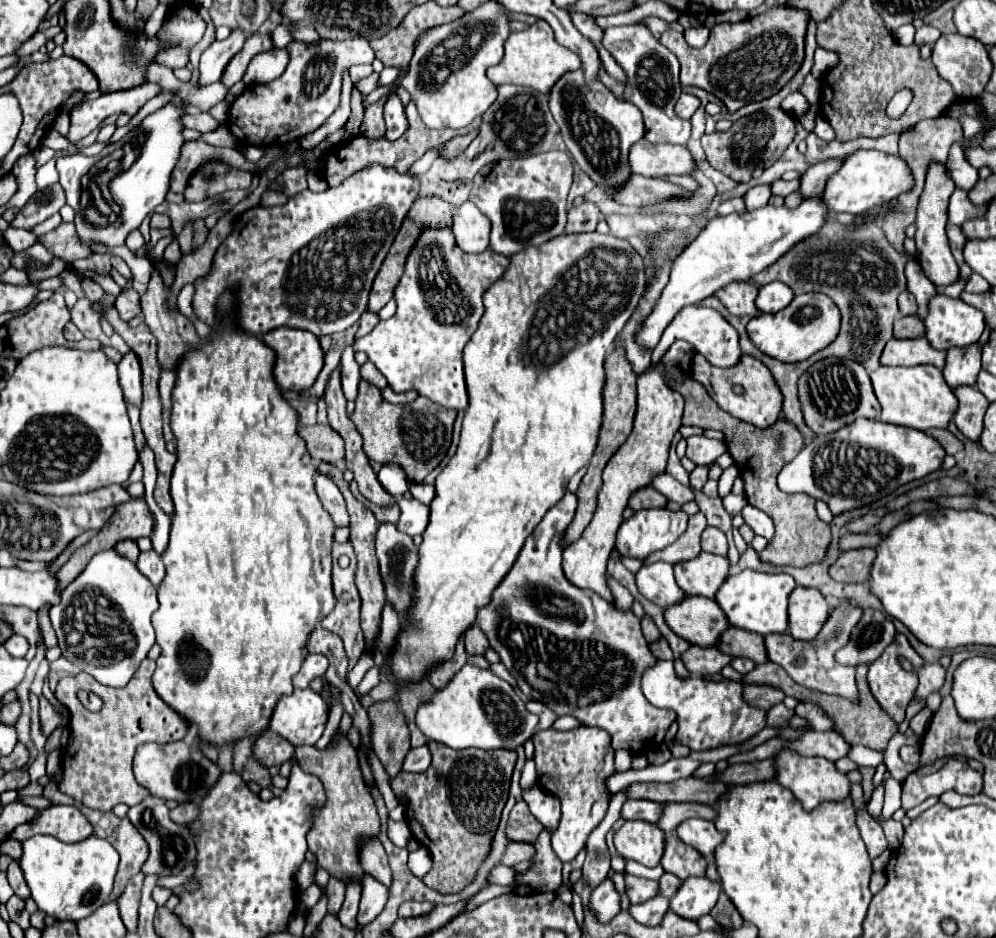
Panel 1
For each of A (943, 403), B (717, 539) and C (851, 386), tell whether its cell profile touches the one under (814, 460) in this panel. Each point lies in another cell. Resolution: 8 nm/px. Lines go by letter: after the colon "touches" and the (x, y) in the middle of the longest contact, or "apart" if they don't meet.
A: touches (902, 425)
B: apart
C: touches (847, 424)

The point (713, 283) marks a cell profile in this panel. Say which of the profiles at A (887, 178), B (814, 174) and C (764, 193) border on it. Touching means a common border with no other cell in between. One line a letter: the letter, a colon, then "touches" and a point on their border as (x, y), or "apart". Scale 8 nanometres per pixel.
A: touches (825, 203)
B: touches (812, 196)
C: touches (757, 208)

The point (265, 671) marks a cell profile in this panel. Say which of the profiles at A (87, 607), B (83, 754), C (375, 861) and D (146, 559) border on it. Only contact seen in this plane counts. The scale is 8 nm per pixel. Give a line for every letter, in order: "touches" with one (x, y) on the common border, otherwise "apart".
A: touches (153, 614)
B: touches (164, 700)
C: apart
D: touches (164, 570)

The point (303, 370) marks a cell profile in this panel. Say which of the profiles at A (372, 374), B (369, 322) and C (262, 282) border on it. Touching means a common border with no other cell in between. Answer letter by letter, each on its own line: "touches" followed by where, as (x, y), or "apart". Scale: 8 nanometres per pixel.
A: apart
B: apart
C: touches (292, 328)

